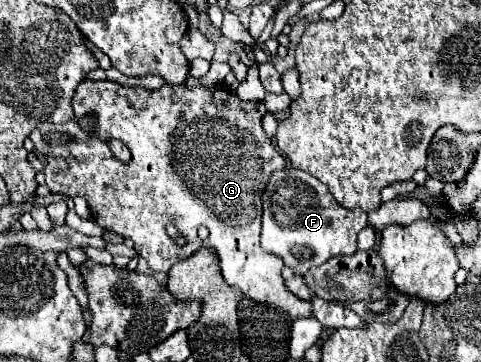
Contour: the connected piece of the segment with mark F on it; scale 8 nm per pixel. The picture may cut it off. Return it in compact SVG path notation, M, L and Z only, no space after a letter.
M294 167L272 173L262 207L262 249L282 257L296 275L304 275L340 253L356 253L358 231L368 225L364 211L342 207L322 181Z

